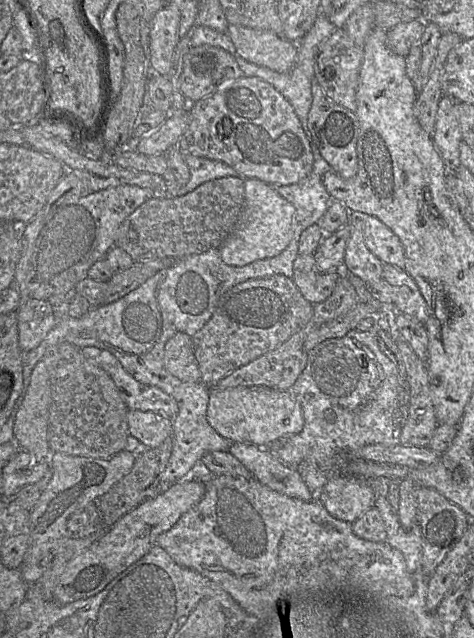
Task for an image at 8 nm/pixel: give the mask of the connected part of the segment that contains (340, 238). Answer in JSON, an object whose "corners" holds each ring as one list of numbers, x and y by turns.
{"corners":[[348,224,333,234,325,235,313,254,317,266,322,272,339,271,342,269,349,238,350,228]]}

